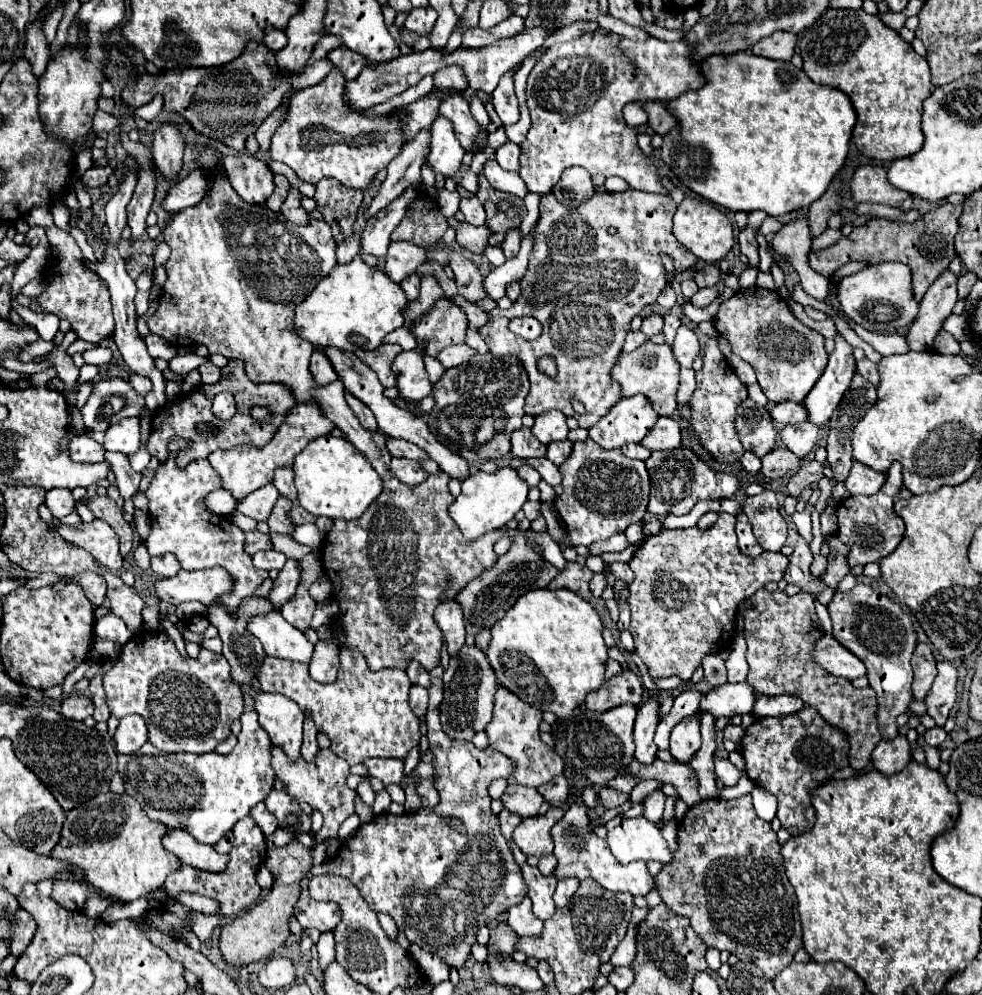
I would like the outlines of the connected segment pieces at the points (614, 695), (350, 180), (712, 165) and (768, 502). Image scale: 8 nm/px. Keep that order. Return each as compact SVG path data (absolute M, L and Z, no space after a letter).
M623 668L621 674L603 682L603 686L595 692L587 694L587 708L593 712L605 712L621 704L639 704L643 698L643 688L639 678Z
M333 68L319 84L299 90L289 102L289 114L285 122L273 134L269 154L273 160L293 168L301 182L317 184L321 178L335 178L343 186L365 192L371 188L375 174L385 170L395 154L401 154L401 130L397 130L397 122L389 122L389 114L393 114L393 110L379 116L369 116L367 110L349 110L349 106L345 106L345 100L341 98L341 90L345 88L345 84L345 76Z
M751 52L709 56L703 68L707 78L703 88L685 92L667 102L679 126L677 132L671 130L663 136L663 162L689 190L727 210L763 210L773 218L807 210L809 204L825 194L831 178L847 158L851 132L857 122L849 96L837 88L813 84L813 80L791 62L761 58Z
M763 490L759 496L749 496L743 504L743 512L751 518L753 534L763 550L779 552L787 540L787 522L779 512L779 504L773 490Z

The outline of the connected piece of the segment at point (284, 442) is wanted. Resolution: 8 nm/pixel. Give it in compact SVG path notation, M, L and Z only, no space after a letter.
M317 400L301 402L287 414L287 420L281 424L279 432L273 436L273 440L269 444L265 444L261 448L257 448L257 446L235 446L229 450L215 450L213 454L209 454L209 462L221 474L223 488L229 490L237 500L241 500L247 494L251 494L253 490L259 490L261 486L271 484L277 468L291 466L293 458L297 456L297 452L303 450L303 446L307 446L307 442L311 442L313 438L331 434L333 428L335 428L333 422L329 422L329 418L325 418L325 414L321 414Z

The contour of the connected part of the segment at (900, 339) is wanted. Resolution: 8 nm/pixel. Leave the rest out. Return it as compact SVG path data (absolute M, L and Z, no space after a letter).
M851 324L851 328L867 342L871 344L881 356L893 356L893 354L905 354L909 352L909 342L903 334L891 334L891 336L881 336L881 334L873 334L873 332L867 332L865 328L857 326L857 324Z

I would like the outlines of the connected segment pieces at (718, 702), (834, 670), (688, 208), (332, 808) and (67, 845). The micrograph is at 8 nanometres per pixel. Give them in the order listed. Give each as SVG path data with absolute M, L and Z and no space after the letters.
M737 682L737 684L719 686L717 690L709 690L701 698L699 710L707 710L715 718L721 716L731 718L733 714L751 714L755 702L757 702L757 692L747 682Z
M823 636L821 640L817 640L813 658L829 674L835 674L847 680L865 676L865 664L855 654L849 654L849 650L845 650L845 646L841 646L833 636Z
M683 198L683 202L677 206L677 212L673 218L673 236L689 252L693 252L697 258L701 258L705 262L723 260L727 256L727 252L731 250L731 246L735 244L733 226L731 226L729 218L713 204L709 204L705 200L697 200L697 198Z
M271 746L271 756L273 756L271 766L275 770L275 778L283 782L283 790L297 802L307 802L313 810L319 810L323 814L325 822L323 828L319 830L323 838L337 838L339 826L351 814L355 814L357 792L351 790L345 782L349 776L349 764L337 754L333 754L331 748L319 748L313 762L307 762L303 756L299 756L297 762L293 762L291 758L285 758L285 752L279 746Z
M101 792L95 804L85 802L67 812L61 840L51 854L53 858L61 858L61 862L73 862L85 874L85 880L105 896L131 902L159 888L167 874L175 872L181 864L177 856L165 852L161 846L165 830L161 822L153 822L143 814L133 796Z

